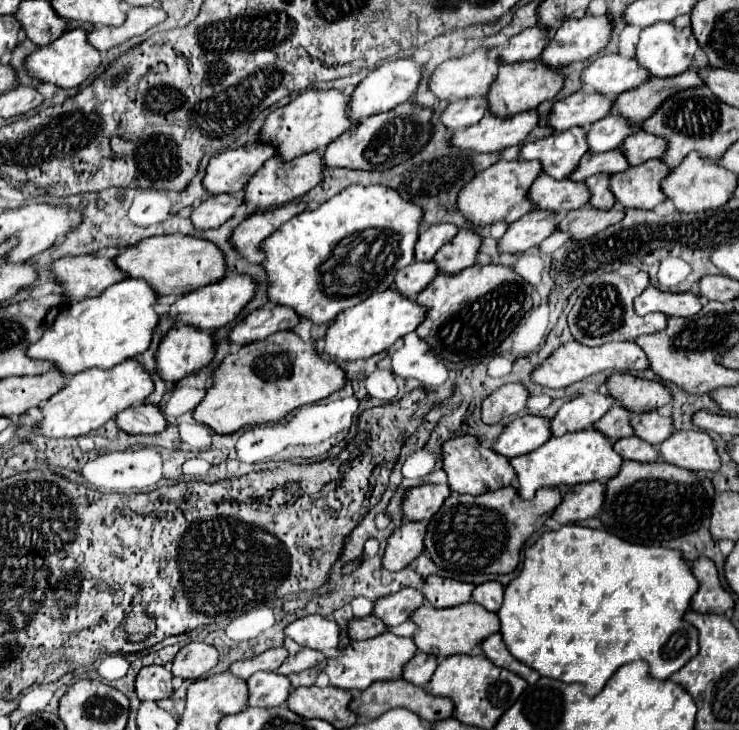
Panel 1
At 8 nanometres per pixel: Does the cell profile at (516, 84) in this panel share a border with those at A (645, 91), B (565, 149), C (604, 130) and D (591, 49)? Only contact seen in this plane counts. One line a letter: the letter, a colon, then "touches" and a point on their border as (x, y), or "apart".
A: apart
B: apart
C: apart
D: touches (548, 66)

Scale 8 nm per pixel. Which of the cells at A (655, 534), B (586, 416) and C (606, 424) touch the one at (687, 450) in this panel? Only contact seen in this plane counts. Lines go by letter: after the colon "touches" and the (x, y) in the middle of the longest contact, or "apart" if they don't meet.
A: touches (682, 467)
B: apart
C: apart

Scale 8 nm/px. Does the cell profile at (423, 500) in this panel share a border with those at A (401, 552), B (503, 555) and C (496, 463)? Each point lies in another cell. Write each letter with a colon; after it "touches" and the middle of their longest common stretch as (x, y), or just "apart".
A: touches (415, 520)
B: touches (440, 507)
C: touches (449, 486)

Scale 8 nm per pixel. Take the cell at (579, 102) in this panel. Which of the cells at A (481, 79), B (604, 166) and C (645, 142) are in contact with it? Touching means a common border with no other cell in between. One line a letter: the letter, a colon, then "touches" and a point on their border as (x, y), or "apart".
A: apart
B: apart
C: apart

